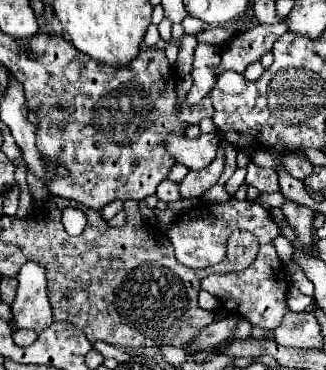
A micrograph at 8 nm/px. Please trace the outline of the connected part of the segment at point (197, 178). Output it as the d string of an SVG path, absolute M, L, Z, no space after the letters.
M219 150L217 160L209 164L209 168L203 168L199 172L191 170L183 180L181 180L181 196L183 198L201 198L221 176L223 172L223 152Z

